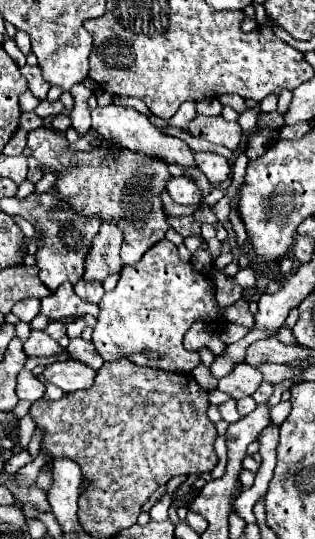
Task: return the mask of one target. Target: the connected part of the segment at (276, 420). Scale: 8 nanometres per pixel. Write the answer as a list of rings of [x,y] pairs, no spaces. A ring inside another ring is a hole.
[[[280,402],[280,404],[276,404],[276,406],[270,410],[270,414],[272,414],[272,424],[280,426],[280,424],[288,418],[288,414],[290,414],[290,402]]]

